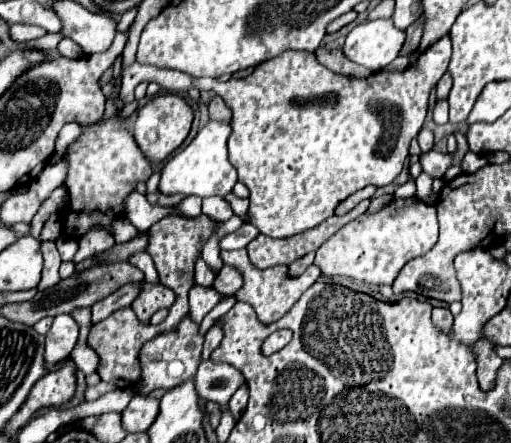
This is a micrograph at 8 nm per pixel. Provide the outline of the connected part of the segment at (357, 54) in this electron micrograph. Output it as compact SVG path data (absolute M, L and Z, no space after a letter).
M372 20L350 30L342 52L354 64L378 72L398 56L402 44L404 32L394 28L392 20Z

